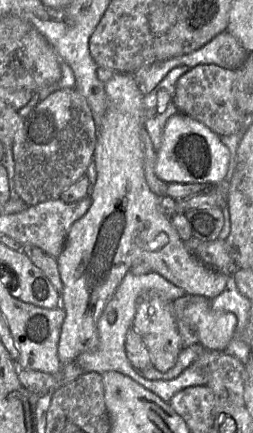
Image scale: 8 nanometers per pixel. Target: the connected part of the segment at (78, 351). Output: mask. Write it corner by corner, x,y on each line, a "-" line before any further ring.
115,73
104,84
108,106
97,131
97,142
93,154
97,177
89,194
91,206
86,214
72,225
64,248
56,259
63,283
60,306
66,313
58,342
58,357
61,364
75,361
82,353
91,352
97,348
99,318
132,265
140,262
147,263
152,271
181,288
185,294
203,296
208,300
214,299
223,291
229,278
228,275
205,265
188,250
185,242
180,239
176,229
172,226
170,218
162,212
159,197
150,190
146,182
140,136
144,127
144,94
134,75

